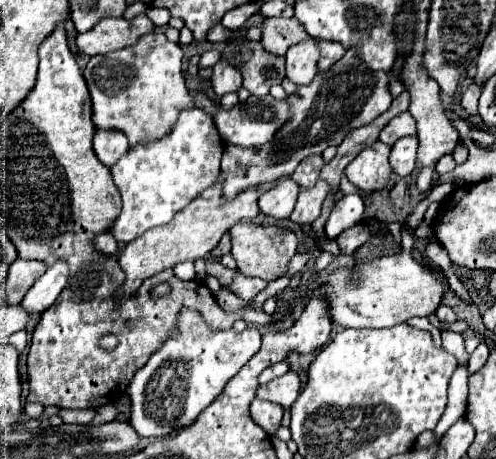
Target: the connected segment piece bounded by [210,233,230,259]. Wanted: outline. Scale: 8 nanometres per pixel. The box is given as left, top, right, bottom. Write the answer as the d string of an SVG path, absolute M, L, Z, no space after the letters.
M228 233L222 235L220 243L218 243L216 249L210 253L210 257L212 257L212 259L220 259L220 257L226 255L226 253L230 253L230 235L228 235Z

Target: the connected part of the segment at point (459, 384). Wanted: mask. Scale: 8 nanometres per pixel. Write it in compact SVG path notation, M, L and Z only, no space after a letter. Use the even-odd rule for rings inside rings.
M458 367L450 379L450 389L448 389L448 405L442 415L440 425L440 435L444 435L458 419L464 417L466 411L466 397L468 397L468 369Z

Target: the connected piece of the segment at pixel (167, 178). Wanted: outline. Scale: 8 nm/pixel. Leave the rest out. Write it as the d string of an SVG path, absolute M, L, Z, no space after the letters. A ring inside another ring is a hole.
M200 107L182 109L178 121L164 137L128 147L128 151L110 167L124 205L122 213L108 227L108 233L118 243L130 243L144 231L172 221L182 207L216 183L222 151L224 143L212 117Z

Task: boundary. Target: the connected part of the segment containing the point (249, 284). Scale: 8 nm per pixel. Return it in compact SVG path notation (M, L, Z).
M236 275L236 279L232 281L230 291L236 293L238 297L242 297L244 301L252 301L260 291L264 291L268 285L268 281L258 279L258 277L244 277L244 275Z

